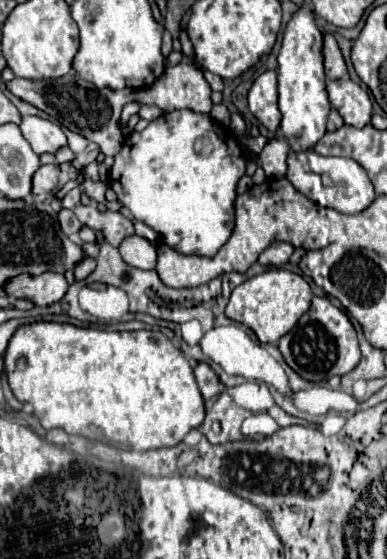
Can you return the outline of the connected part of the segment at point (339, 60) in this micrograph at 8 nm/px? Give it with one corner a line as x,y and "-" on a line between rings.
325,35
323,41
323,57
325,57
325,75
327,79
339,79
347,73
347,65
343,59
343,53
335,41
333,35

